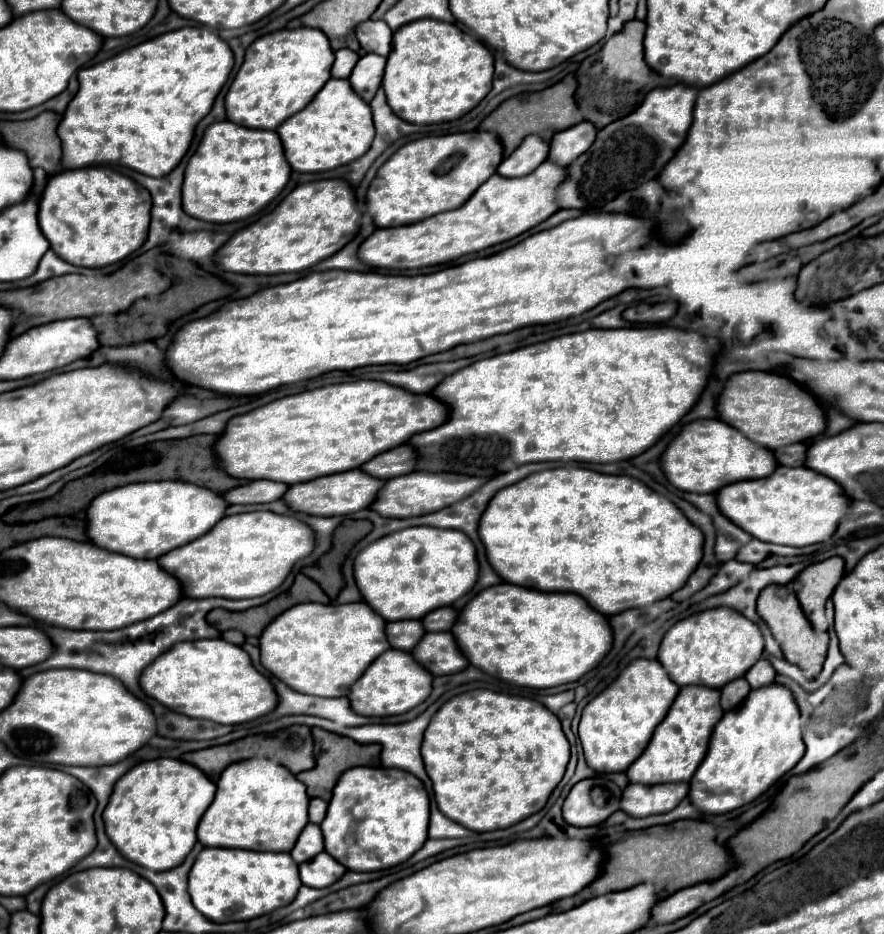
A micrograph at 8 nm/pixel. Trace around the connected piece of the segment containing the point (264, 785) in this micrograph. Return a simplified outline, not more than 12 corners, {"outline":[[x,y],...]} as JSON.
{"outline":[[268,758],[230,764],[202,846],[290,852],[306,786]]}

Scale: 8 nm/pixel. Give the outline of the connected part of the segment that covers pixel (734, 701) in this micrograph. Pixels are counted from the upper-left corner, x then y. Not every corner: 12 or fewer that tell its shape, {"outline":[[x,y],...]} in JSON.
{"outline":[[744,678],[722,688],[720,706],[730,712],[750,694]]}

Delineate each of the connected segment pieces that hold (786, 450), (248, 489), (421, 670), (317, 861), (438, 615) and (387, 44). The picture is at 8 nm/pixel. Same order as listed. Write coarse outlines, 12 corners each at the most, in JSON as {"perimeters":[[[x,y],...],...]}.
{"perimeters":[[[784,446],[774,454],[782,466],[804,466],[806,446]],[[252,480],[226,492],[230,504],[264,504],[280,500],[290,486]],[[390,648],[350,690],[362,716],[394,716],[432,692],[430,672]],[[320,852],[300,864],[300,880],[310,888],[328,888],[346,868]],[[452,606],[422,618],[426,632],[452,630],[458,610]],[[384,20],[356,26],[366,52],[388,56],[392,30]]]}

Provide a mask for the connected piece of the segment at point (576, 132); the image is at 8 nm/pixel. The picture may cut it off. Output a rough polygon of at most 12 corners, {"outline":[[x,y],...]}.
{"outline":[[580,122],[554,134],[548,160],[568,166],[590,148],[596,130]]}

